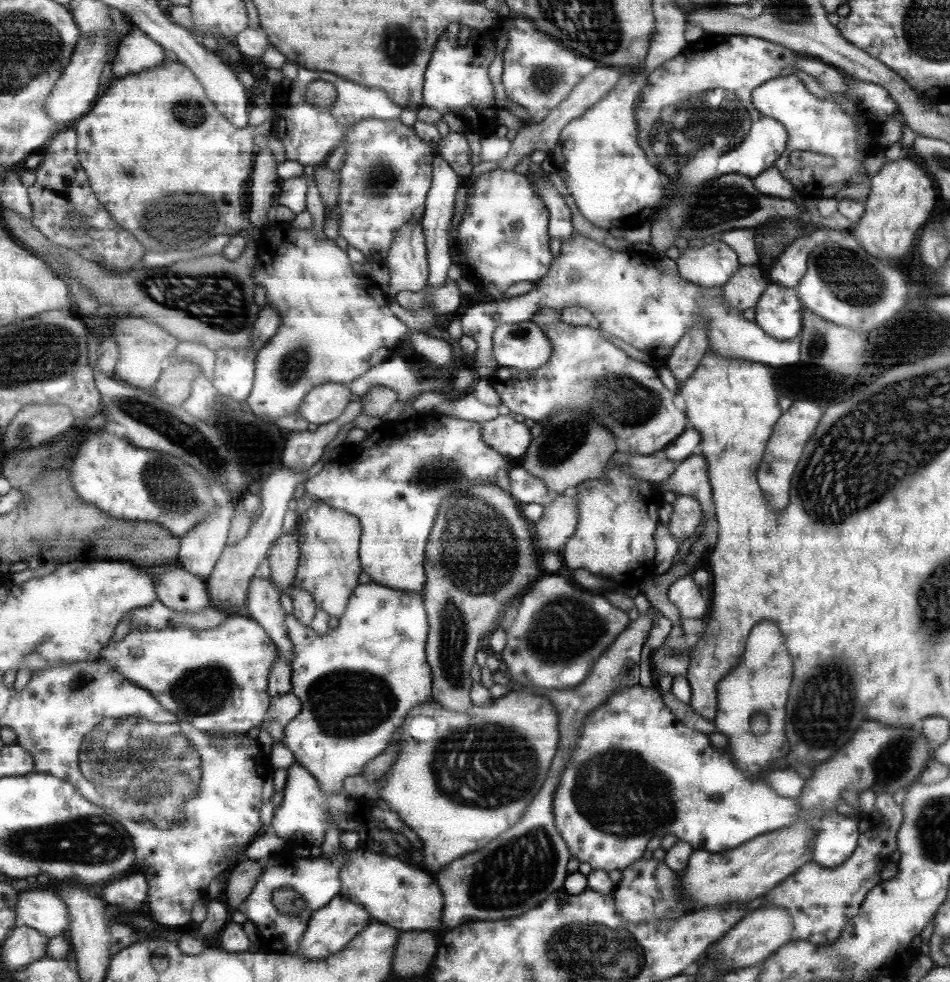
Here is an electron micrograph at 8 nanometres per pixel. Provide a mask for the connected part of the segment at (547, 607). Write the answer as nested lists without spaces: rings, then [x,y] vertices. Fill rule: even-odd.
[[[560,576],[540,578],[521,603],[513,624],[505,630],[507,645],[502,660],[514,682],[544,689],[571,689],[594,668],[594,660],[608,650],[629,625],[633,615],[616,607],[603,594],[586,594]]]

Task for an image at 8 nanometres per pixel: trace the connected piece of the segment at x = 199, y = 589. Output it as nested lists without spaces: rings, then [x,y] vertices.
[[[177,564],[168,565],[171,567],[169,572],[155,576],[157,580],[157,593],[159,594],[158,600],[164,604],[164,606],[167,606],[170,610],[178,614],[200,612],[210,607],[211,598],[207,592],[205,581],[176,565]]]

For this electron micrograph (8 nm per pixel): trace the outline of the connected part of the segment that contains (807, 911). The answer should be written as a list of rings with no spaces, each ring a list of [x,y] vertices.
[[[878,794],[876,802],[878,807],[859,819],[859,846],[846,862],[837,867],[823,867],[813,860],[784,880],[784,886],[776,886],[776,890],[770,892],[768,902],[787,908],[797,923],[796,936],[800,936],[800,940],[818,945],[836,942],[846,922],[858,914],[870,888],[882,882],[880,872],[884,866],[897,856],[903,809],[896,807],[892,794]]]

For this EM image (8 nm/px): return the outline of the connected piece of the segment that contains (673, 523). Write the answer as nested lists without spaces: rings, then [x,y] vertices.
[[[678,495],[674,502],[674,512],[670,516],[670,534],[673,535],[676,542],[682,543],[690,538],[690,534],[696,532],[702,520],[702,510],[700,503],[696,499],[688,496]]]

